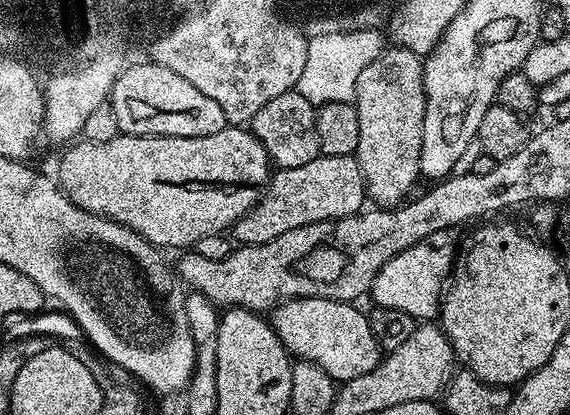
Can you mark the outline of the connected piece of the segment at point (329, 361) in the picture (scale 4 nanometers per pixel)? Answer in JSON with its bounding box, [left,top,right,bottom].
[270,296,382,382]

